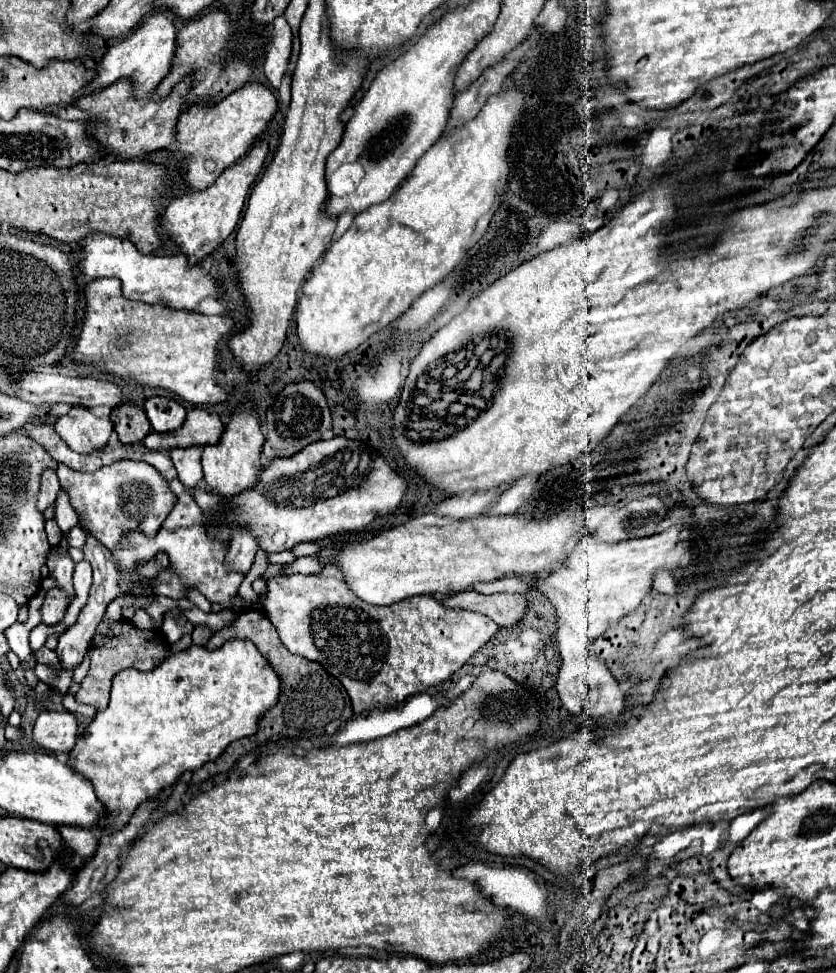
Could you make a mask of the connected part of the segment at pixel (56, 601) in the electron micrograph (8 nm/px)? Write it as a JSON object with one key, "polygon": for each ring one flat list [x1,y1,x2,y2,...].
{"polygon":[[52,588,52,590,46,594,44,604,42,604,42,608,40,608,42,622,44,622,44,624,48,624,48,626,52,626,52,624,60,622,60,620,64,618,64,612,66,612,68,604,70,604,68,596,66,596,62,590]]}

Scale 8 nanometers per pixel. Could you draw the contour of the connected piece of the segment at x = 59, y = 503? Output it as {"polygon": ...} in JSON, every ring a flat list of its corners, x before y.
{"polygon":[[60,490,58,492,58,498,56,498,56,522,73,523,77,519,78,515,72,506,70,506,70,500,68,500,66,490]]}

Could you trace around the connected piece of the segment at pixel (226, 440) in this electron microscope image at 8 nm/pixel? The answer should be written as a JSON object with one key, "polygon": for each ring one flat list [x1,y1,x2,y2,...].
{"polygon":[[242,408,232,414,230,422,226,424,226,430,216,446,206,446,202,452,202,468,204,468,204,480,210,488,210,492,218,496,238,496,258,484,260,472,262,472,262,446,264,436,258,426,258,416,252,408]]}

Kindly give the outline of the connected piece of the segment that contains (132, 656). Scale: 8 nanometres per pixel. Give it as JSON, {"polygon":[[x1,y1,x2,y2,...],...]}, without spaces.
{"polygon":[[118,620,118,622,110,622,108,628,112,628,108,634,96,634,90,648,88,648,88,656,90,656,90,670,88,676,82,680,80,690,76,692,76,702,80,704,90,704,96,710,104,710,108,706,108,696,110,696,110,684,112,678,126,668,138,668,138,670,150,670,156,664,160,664,166,654,170,654,170,646,164,638,160,638,160,632,156,630,140,630,136,626,132,626,126,620]]}

